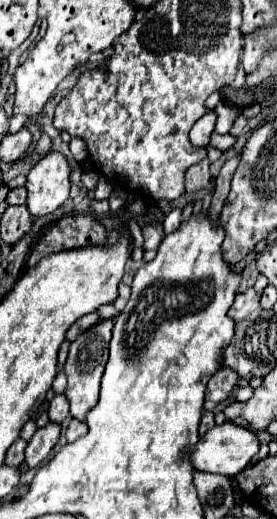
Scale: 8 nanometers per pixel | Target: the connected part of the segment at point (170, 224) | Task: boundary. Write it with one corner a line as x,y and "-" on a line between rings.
175,207
175,209
171,209
171,213
169,213
169,215
165,217
165,221
163,221
163,229
165,229
165,233
175,231
175,229
179,227
179,223
181,223
181,209

